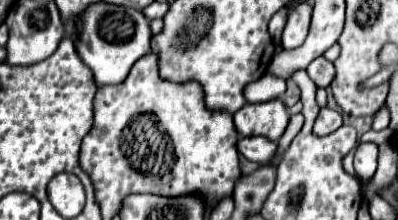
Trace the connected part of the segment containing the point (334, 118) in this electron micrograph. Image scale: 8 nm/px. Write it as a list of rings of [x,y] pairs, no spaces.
[[[322,108],[318,115],[318,120],[314,122],[314,134],[324,136],[334,130],[338,130],[343,124],[342,115],[332,109]]]

